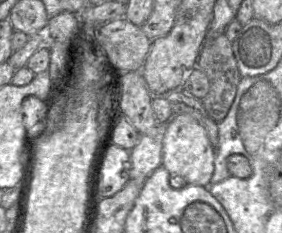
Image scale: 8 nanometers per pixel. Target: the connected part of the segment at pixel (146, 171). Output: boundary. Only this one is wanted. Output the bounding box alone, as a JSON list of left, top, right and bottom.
[130,124,165,180]

